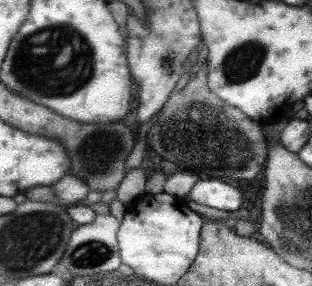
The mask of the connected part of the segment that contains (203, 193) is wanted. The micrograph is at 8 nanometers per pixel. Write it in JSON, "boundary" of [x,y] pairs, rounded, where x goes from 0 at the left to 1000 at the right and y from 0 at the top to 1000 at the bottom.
{"boundary":[[[641,629],[622,643],[622,657],[603,671],[603,682],[615,703],[734,741],[769,734],[782,706],[782,678],[763,664],[763,650],[750,657],[705,629]]]}

